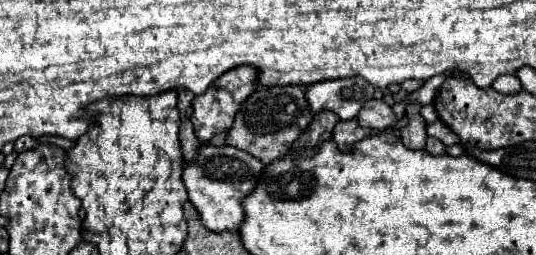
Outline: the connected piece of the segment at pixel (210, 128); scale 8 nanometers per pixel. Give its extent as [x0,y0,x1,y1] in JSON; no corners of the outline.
[192,66,256,142]

